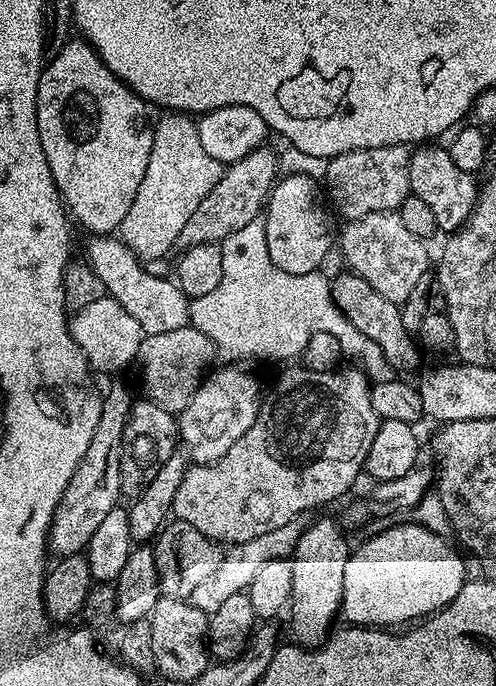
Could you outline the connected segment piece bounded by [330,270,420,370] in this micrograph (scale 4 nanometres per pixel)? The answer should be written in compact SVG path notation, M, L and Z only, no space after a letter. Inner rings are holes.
M348 270L345 273L345 276L338 277L336 281L333 279L330 284L332 300L338 310L355 328L366 334L370 342L384 345L388 364L393 370L414 367L420 360L419 354L416 353L418 344L413 333L408 332L406 326L402 326L401 305L390 302L390 298L382 298L382 294L378 294L378 290L374 290L374 286L370 286L370 282L356 275L355 271ZM388 335L392 335L389 340Z

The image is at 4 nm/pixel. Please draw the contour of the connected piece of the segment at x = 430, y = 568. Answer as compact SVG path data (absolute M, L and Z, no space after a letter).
M406 522L406 524L396 524L393 526L393 528L390 528L390 526L388 526L388 527L385 527L382 532L380 532L376 535L369 535L366 540L368 540L368 541L366 541L365 544L362 545L361 548L357 550L357 552L355 549L355 551L353 551L351 553L351 555L349 555L348 561L346 562L346 570L344 571L344 577L342 578L342 602L340 603L339 615L341 617L345 616L345 618L348 619L345 621L347 621L347 623L349 625L367 626L369 628L383 629L384 627L392 626L392 625L388 625L388 624L404 624L405 623L404 625L407 625L409 622L416 622L416 621L419 621L421 618L431 617L433 614L439 612L440 609L446 608L448 606L449 602L451 602L452 599L454 599L456 597L456 595L458 594L458 590L462 590L462 586L466 583L466 575L464 576L464 562L460 558L459 554L455 552L454 549L448 548L448 544L446 542L448 540L445 539L445 537L443 535L436 535L435 533L431 532L430 529L426 529L418 523Z

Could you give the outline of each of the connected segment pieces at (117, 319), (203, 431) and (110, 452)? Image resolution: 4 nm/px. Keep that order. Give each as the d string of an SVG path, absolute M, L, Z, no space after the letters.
M102 296L84 308L75 309L66 325L72 340L84 353L84 359L93 373L116 372L119 368L126 367L131 360L133 363L139 353L142 339L141 321L127 312L113 296Z
M220 367L224 368L205 375L188 405L178 414L178 436L184 439L183 451L193 465L213 464L222 458L222 454L226 454L226 450L230 450L230 446L234 446L234 442L250 428L260 409L262 387L244 369L247 367Z
M116 384L108 393L103 393L98 426L94 426L90 444L86 446L84 457L78 462L48 528L46 544L51 551L53 548L57 552L57 557L83 553L90 538L94 538L94 530L98 530L98 526L102 526L102 521L106 519L106 514L117 507L120 476L122 480L122 443L133 410L134 399L132 400L132 392L126 385Z

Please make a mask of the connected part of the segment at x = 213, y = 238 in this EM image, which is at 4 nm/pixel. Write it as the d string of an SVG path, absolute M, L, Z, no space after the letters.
M256 148L246 158L238 158L238 162L227 165L221 171L214 190L210 190L210 194L198 202L194 214L190 214L186 226L182 226L182 234L178 234L176 239L176 244L181 249L193 248L199 244L220 244L227 236L234 234L234 230L242 230L246 222L257 219L278 178L278 156L270 148Z

